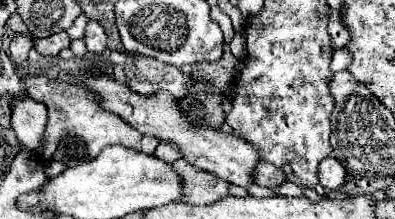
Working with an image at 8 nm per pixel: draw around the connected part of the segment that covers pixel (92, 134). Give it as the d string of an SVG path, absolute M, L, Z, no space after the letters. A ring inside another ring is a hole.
M27 76L23 80L23 88L25 88L27 96L35 98L37 102L43 102L49 112L49 120L47 120L47 128L45 128L45 136L43 136L43 148L35 152L37 155L41 155L43 160L51 160L59 140L65 134L79 136L85 142L91 158L95 158L105 146L113 146L113 144L121 144L125 148L135 148L137 152L147 152L147 154L153 154L153 150L159 144L157 138L145 136L145 134L137 132L135 128L131 128L129 124L125 124L119 116L115 116L107 110L101 110L99 100L75 84L51 80L45 76Z

